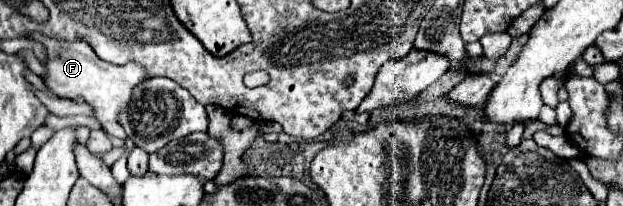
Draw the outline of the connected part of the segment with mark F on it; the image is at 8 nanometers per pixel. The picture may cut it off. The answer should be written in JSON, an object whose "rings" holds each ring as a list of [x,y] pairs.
{"rings":[[[39,34],[31,36],[33,40],[41,42],[47,50],[49,64],[47,64],[47,80],[45,84],[61,98],[77,98],[83,96],[87,104],[93,106],[95,118],[101,122],[103,130],[111,136],[125,140],[125,130],[119,124],[119,114],[131,100],[131,92],[135,86],[147,80],[147,70],[139,62],[127,62],[123,66],[109,64],[95,56],[91,46],[83,40],[75,42],[55,42],[55,38],[39,38]]]}

